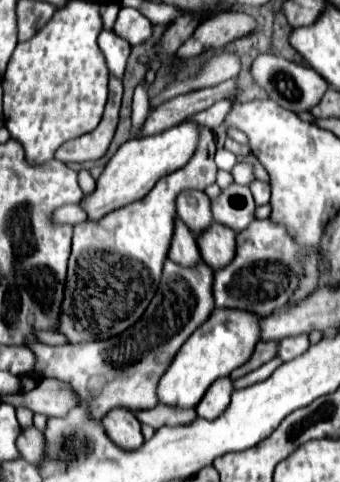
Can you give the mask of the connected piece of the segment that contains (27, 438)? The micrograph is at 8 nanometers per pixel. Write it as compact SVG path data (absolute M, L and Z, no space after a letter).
M37 428L23 430L17 438L17 448L19 448L23 460L27 460L29 464L35 464L35 466L39 466L39 462L45 460L45 454L47 454L45 436Z

